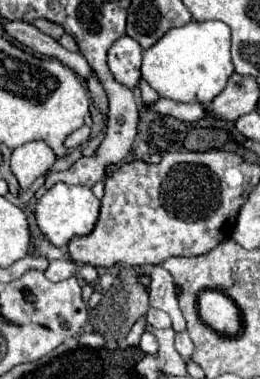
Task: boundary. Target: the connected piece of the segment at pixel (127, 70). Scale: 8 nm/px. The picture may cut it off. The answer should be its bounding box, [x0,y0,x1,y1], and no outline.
[108,37,142,89]

